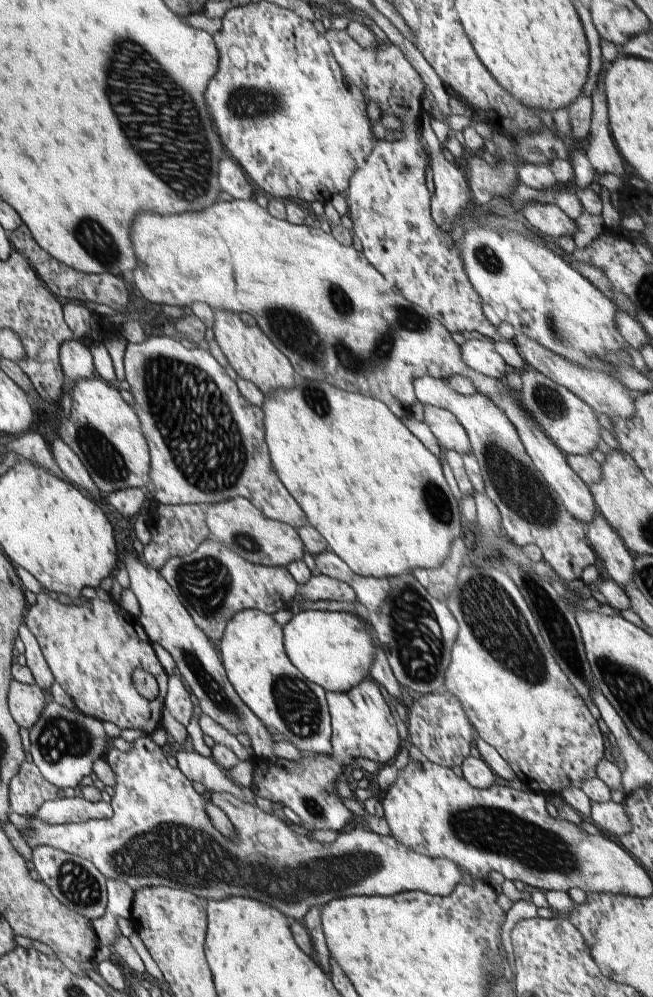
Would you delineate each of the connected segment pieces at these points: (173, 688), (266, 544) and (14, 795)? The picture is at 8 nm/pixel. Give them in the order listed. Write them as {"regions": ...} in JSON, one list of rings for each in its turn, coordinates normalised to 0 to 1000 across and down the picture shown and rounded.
{"regions":[[[[268,676],[257,677],[253,709],[260,718],[282,729],[291,726],[296,716],[296,698],[285,693],[279,682]]],[[[355,499],[311,508],[320,541],[358,552],[374,562],[406,568],[441,569],[450,562],[464,562],[466,546],[453,531],[441,526],[409,520],[377,499]]],[[[49,764],[32,767],[32,773],[14,786],[15,811],[29,818],[49,818],[72,803],[92,800],[95,792],[80,788]]]]}

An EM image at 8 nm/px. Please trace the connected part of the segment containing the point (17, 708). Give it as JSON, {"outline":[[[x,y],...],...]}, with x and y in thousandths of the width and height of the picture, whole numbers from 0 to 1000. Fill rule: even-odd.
{"outline":[[[21,682],[12,697],[12,706],[21,723],[34,730],[51,730],[63,721],[72,705],[70,696],[54,685],[37,686]]]}

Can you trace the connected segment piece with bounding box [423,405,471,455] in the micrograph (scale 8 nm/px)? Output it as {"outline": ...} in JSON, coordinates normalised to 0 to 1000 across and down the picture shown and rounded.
{"outline":[[[649,406],[648,415],[648,423],[657,427],[680,453],[695,451],[704,456],[721,454],[720,441],[717,441],[714,431],[698,421],[698,417],[692,413],[672,408]]]}

